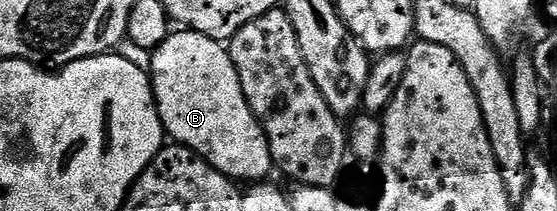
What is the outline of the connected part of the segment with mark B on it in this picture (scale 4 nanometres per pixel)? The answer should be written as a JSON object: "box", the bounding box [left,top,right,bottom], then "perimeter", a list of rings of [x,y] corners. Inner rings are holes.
{"box":[149,31,273,183],"perimeter":[[[190,31],[172,32],[171,36],[165,38],[165,40],[153,50],[151,54],[151,69],[149,76],[151,78],[151,90],[155,93],[155,106],[159,108],[159,118],[163,121],[164,130],[166,130],[170,136],[172,133],[172,135],[175,136],[172,138],[174,138],[178,144],[186,145],[187,148],[194,151],[194,153],[205,158],[205,160],[217,171],[221,171],[225,176],[232,178],[239,183],[244,183],[243,181],[247,181],[246,183],[259,183],[266,178],[263,176],[265,176],[267,172],[272,172],[273,162],[267,137],[263,134],[263,128],[259,126],[259,120],[255,118],[253,111],[249,107],[249,103],[245,99],[245,91],[239,82],[237,67],[233,67],[231,54],[222,44],[220,44],[220,42],[209,39],[200,33],[193,33]]]}

